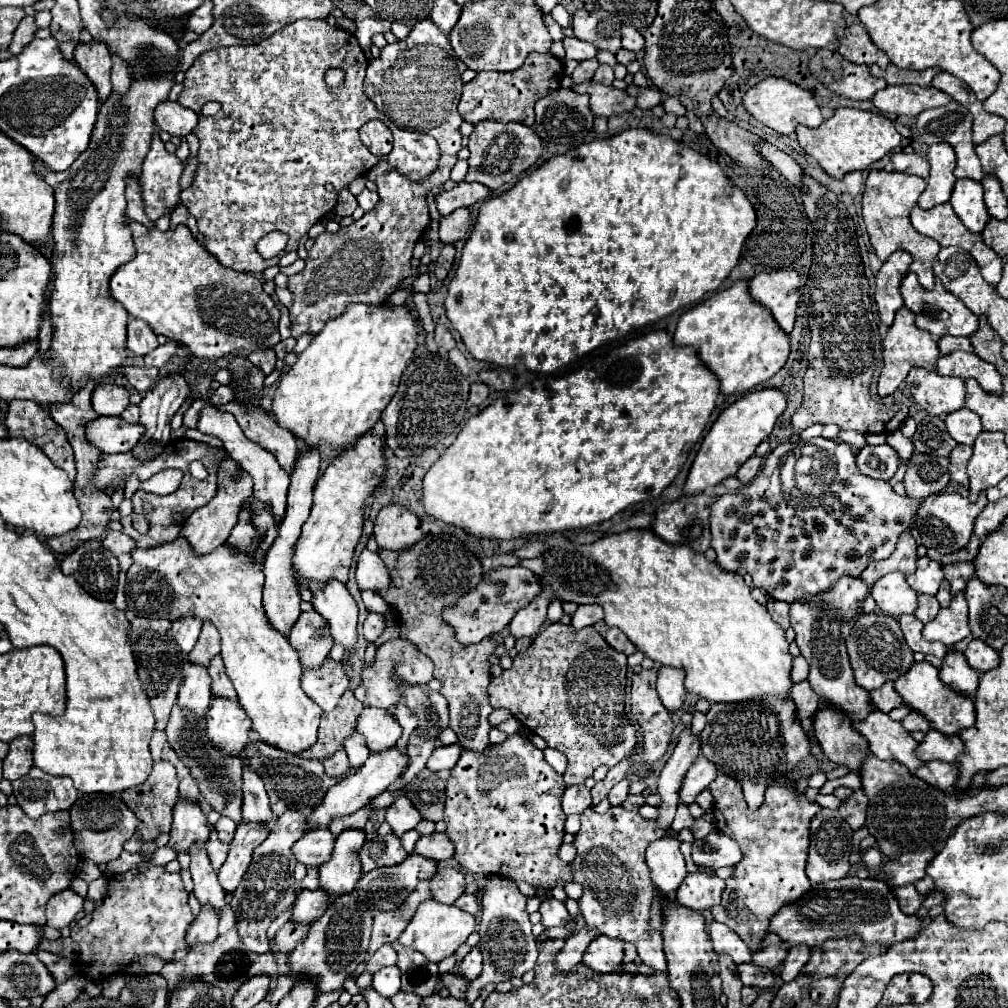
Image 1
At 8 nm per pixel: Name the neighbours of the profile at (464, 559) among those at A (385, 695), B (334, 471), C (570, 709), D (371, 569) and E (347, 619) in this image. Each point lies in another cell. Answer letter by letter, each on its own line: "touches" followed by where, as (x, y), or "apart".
A: touches (420, 652)
B: apart
C: touches (487, 693)
D: touches (387, 571)
E: apart

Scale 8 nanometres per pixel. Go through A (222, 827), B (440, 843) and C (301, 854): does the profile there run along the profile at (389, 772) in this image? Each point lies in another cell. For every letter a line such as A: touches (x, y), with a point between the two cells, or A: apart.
A: apart
B: apart
C: touches (319, 825)

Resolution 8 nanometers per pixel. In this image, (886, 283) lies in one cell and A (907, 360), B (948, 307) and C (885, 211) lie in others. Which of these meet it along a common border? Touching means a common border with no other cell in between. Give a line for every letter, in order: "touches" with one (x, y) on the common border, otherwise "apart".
A: touches (894, 315)
B: touches (900, 289)
C: touches (906, 252)

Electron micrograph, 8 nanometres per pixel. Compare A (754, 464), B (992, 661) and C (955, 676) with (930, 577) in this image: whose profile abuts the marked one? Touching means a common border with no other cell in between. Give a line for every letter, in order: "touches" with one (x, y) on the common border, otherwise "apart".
A: apart
B: apart
C: apart

